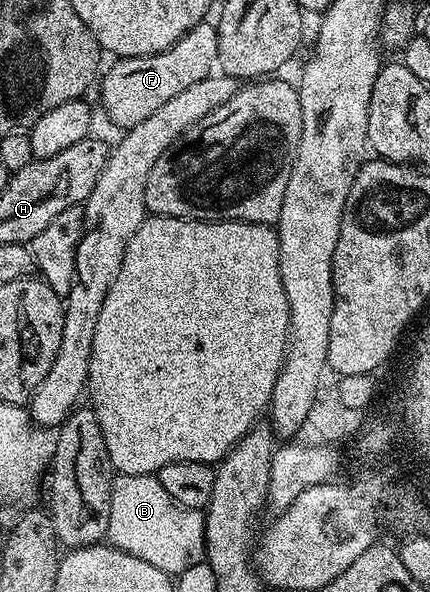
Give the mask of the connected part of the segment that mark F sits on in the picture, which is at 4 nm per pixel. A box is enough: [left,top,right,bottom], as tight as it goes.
[100,21,217,129]

